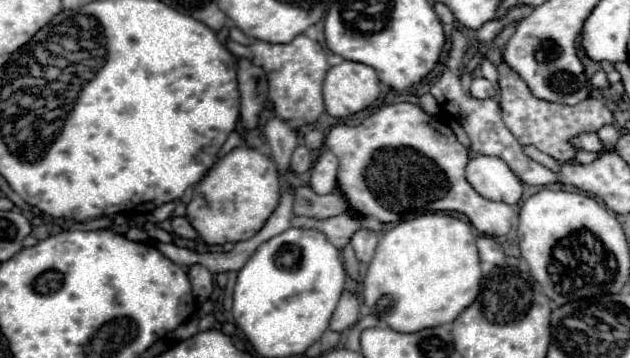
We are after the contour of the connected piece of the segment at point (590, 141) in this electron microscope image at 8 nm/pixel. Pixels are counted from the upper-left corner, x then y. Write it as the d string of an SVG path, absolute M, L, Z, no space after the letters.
M589 132L589 134L581 134L577 138L573 138L573 144L579 148L579 150L591 150L591 152L599 152L601 150L601 140L595 132Z

